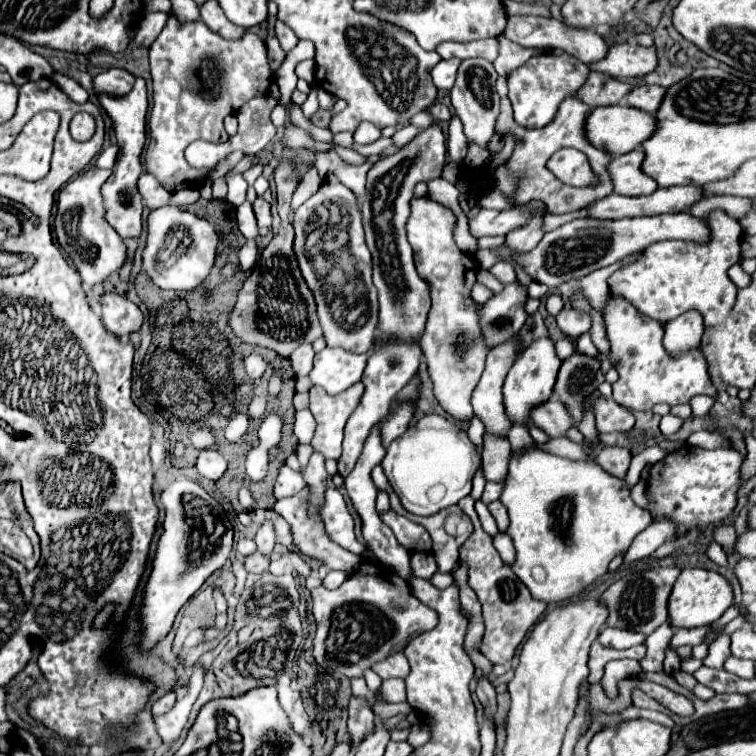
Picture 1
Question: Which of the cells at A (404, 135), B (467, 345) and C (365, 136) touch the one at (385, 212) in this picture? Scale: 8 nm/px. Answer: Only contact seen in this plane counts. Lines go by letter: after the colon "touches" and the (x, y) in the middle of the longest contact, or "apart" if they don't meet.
A: touches (413, 137)
B: touches (417, 269)
C: apart

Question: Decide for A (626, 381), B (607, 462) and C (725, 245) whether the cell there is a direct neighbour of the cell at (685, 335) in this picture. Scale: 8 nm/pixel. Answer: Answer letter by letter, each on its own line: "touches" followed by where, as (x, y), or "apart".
A: touches (667, 350)
B: apart
C: touches (685, 312)

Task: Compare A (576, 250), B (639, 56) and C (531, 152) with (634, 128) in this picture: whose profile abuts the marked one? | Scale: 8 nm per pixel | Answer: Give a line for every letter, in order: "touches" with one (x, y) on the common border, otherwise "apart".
A: apart
B: apart
C: touches (589, 139)

